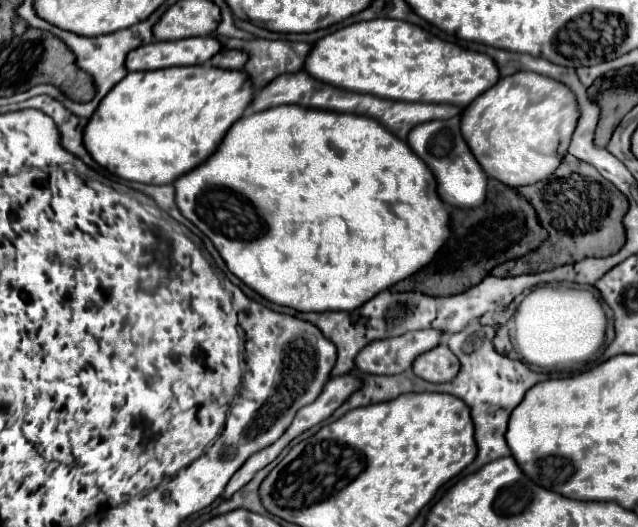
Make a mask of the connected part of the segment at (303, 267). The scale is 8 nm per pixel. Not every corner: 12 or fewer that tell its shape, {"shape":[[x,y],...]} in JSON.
{"shape":[[238,118],[174,182],[228,270],[352,312],[450,234],[380,122]]}

